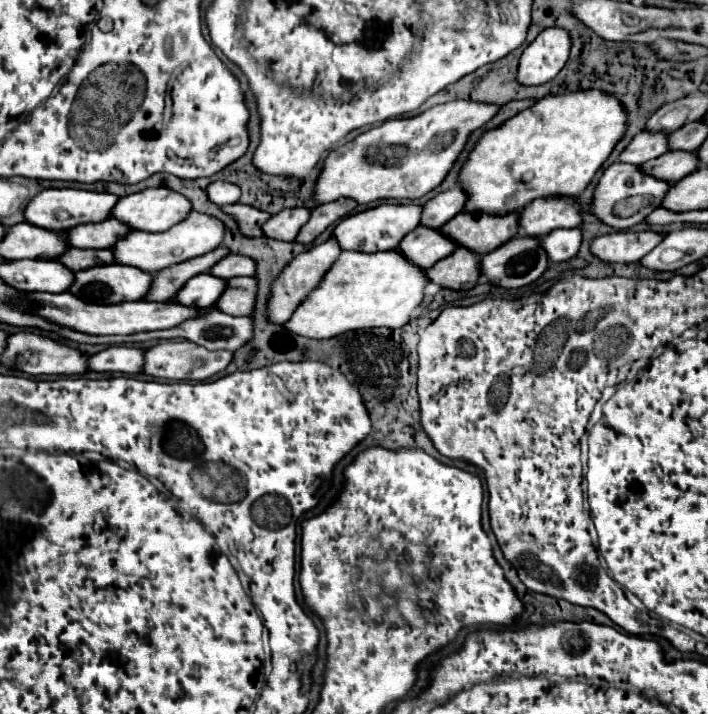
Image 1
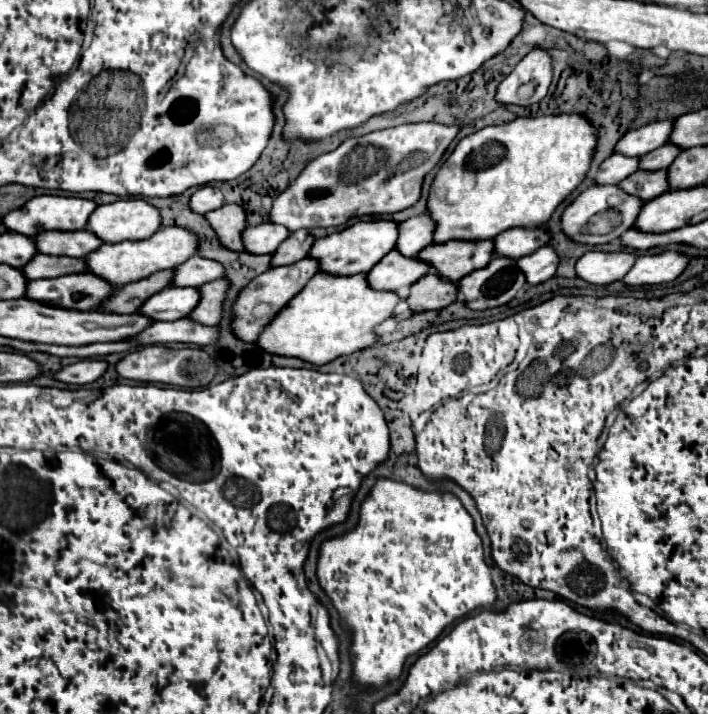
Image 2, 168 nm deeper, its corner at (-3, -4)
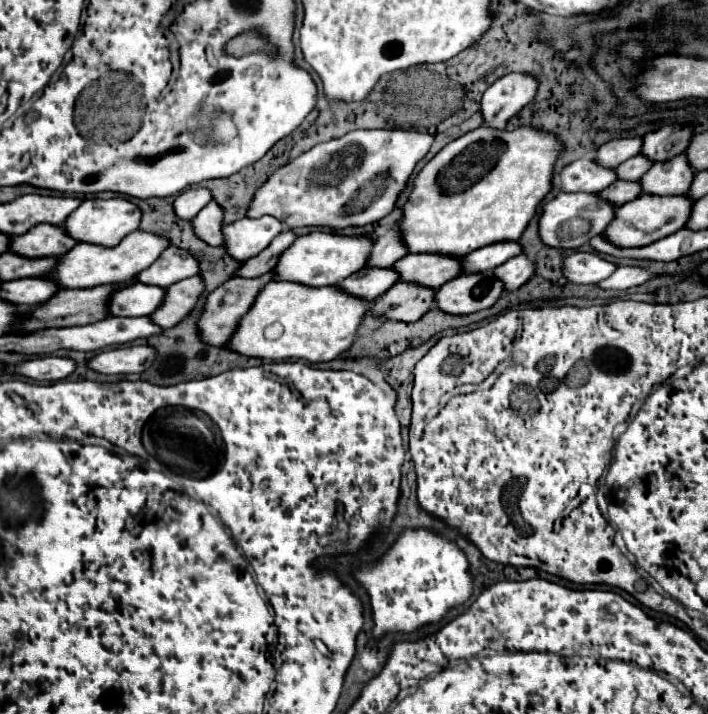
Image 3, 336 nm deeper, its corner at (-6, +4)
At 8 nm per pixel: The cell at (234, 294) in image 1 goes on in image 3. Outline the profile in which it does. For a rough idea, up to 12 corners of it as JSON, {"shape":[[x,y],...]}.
{"shape":[[201,276],[171,284],[151,318],[177,326],[203,294]]}

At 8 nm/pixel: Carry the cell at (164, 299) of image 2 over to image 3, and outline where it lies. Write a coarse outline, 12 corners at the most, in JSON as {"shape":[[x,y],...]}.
{"shape":[[131,284],[111,296],[113,316],[151,316],[165,288]]}

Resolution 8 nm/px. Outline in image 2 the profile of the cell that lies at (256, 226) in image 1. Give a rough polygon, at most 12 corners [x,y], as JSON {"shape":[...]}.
{"shape":[[224,204],[204,216],[220,244],[242,252],[244,210]]}

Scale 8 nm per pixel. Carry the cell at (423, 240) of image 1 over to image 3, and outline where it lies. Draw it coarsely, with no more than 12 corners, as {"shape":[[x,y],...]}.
{"shape":[[361,268],[341,280],[353,296],[373,302],[395,284],[393,268]]}

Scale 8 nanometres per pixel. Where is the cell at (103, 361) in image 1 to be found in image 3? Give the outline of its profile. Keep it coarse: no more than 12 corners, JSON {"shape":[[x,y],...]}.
{"shape":[[55,356],[7,366],[41,382],[57,382],[71,376],[77,362]]}

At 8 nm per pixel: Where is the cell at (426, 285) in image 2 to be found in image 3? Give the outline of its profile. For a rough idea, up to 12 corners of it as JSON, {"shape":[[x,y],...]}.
{"shape":[[391,286],[371,308],[387,320],[415,322],[435,304],[431,288]]}

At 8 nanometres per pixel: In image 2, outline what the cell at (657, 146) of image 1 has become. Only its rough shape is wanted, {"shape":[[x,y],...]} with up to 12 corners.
{"shape":[[612,154],[600,164],[594,184],[618,184],[636,172],[638,160]]}

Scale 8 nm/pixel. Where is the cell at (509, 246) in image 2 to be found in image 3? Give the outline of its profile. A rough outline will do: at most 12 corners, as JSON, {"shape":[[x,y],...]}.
{"shape":[[519,242],[489,244],[463,258],[463,272],[493,270],[523,252]]}

